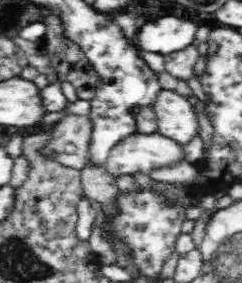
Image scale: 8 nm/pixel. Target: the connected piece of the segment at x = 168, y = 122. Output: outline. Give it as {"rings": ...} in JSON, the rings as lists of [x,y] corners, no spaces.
{"rings":[[[164,89],[153,107],[159,117],[159,132],[181,144],[199,138],[201,126],[193,104],[174,91]]]}

